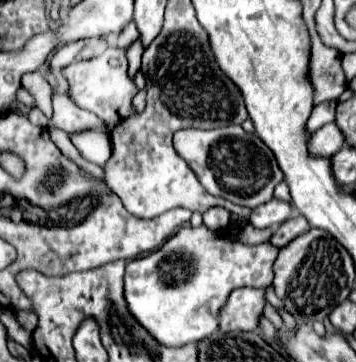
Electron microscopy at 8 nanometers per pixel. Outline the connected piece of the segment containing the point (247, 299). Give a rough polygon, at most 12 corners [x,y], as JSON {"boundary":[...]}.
{"boundary":[[237,288],[221,312],[223,332],[259,328],[263,288]]}

